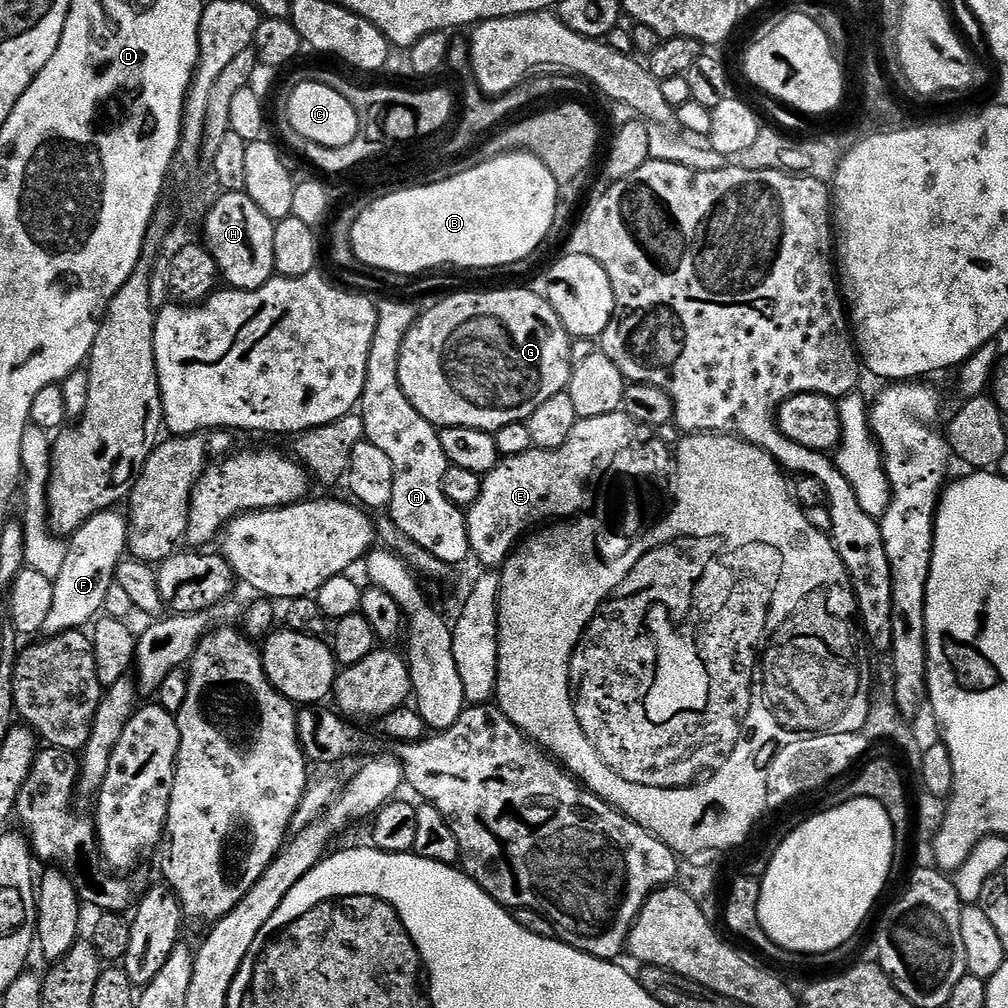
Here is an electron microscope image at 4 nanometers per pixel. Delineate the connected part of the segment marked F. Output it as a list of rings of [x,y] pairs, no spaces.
[[[120,510],[94,514],[94,518],[87,520],[77,532],[72,533],[67,545],[66,562],[62,562],[62,571],[54,582],[50,614],[46,617],[42,631],[45,637],[56,636],[60,632],[72,629],[83,629],[86,626],[83,624],[91,625],[103,613],[106,594],[116,578],[116,567],[120,565],[121,560],[125,559],[128,552],[127,515]]]

